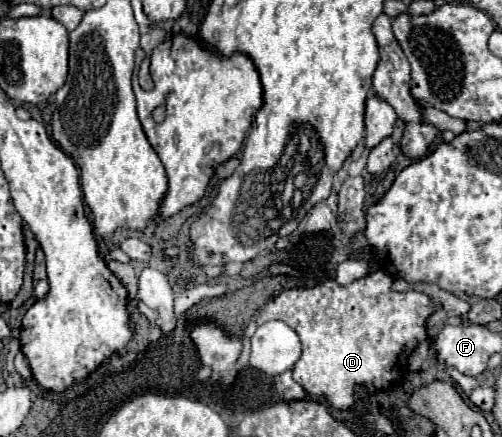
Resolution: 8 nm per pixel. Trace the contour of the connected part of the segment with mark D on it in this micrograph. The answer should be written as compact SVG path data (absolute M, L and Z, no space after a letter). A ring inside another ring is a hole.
M384 270L368 274L352 282L350 286L338 286L334 280L322 282L314 288L292 288L282 292L278 298L268 302L260 314L258 324L266 320L282 320L290 328L296 330L302 342L302 356L294 364L294 380L312 396L324 396L336 410L348 410L354 404L354 392L358 386L368 386L370 394L374 390L390 388L390 384L402 378L404 366L412 350L426 340L426 320L432 316L440 306L434 306L432 300L422 292L394 292L392 290L392 276ZM406 348L406 362L400 358L402 350Z

